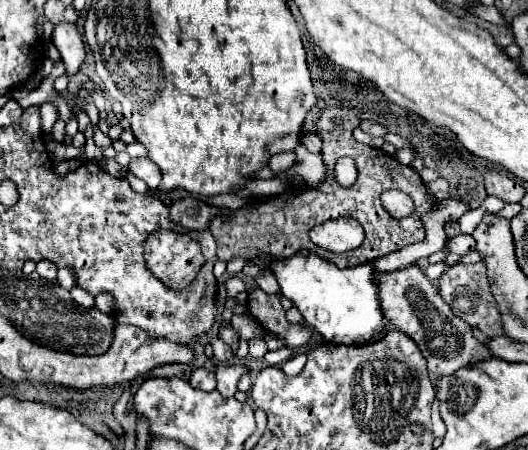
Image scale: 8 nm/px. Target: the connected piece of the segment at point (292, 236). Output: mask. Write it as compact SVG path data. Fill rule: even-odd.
M327 109L317 121L317 133L323 137L323 161L327 165L325 181L319 187L303 187L297 191L285 191L281 195L269 197L267 201L253 201L253 205L247 209L231 211L231 221L223 221L215 217L209 229L217 241L217 259L225 263L231 257L241 257L245 261L251 261L257 255L267 255L273 259L287 259L299 251L309 251L343 269L343 267L375 261L411 243L423 241L425 227L423 227L423 221L419 219L423 217L423 213L435 209L437 199L427 193L425 183L421 181L419 173L413 167L401 165L395 157L383 153L381 149L373 149L369 145L357 143L351 135L351 131L357 125L359 125L359 117L355 113L345 111L345 109ZM337 115L343 121L341 125L335 125ZM341 155L349 155L357 165L357 181L351 187L343 187L335 179L335 163ZM387 189L399 189L413 199L415 207L413 207L413 213L407 217L407 221L395 221L381 205L379 197ZM339 217L353 217L363 225L365 229L363 245L341 255L313 245L309 239L311 227L321 225L329 219L339 219Z

